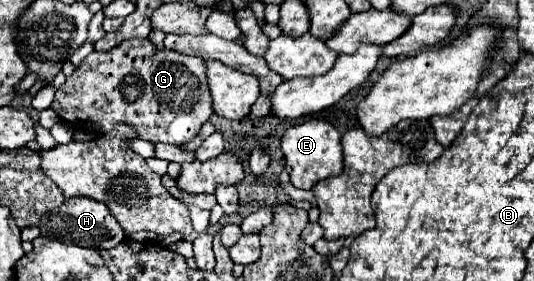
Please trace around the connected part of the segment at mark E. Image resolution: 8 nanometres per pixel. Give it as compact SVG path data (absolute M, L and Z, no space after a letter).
M307 119L305 123L287 129L281 139L281 149L285 155L285 169L293 187L297 189L313 189L317 181L339 175L343 171L341 135L331 123L323 119Z

